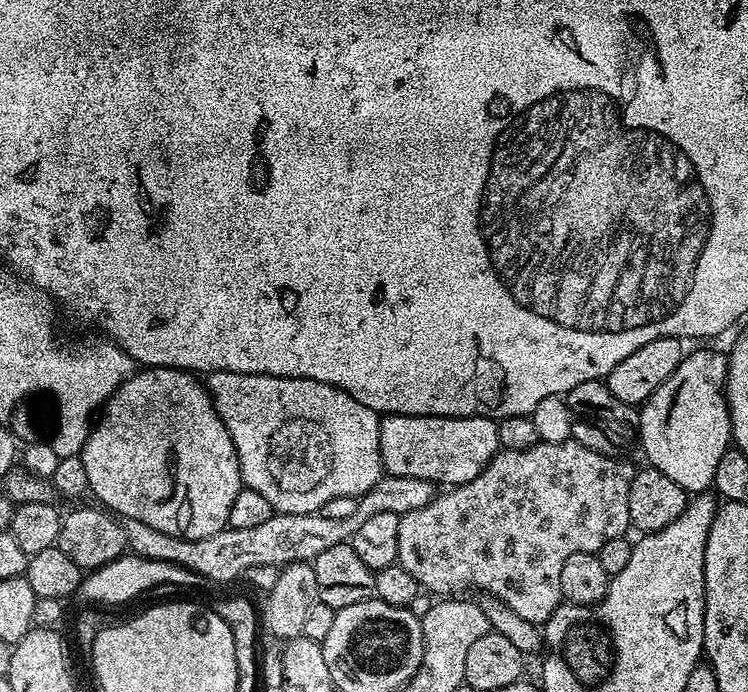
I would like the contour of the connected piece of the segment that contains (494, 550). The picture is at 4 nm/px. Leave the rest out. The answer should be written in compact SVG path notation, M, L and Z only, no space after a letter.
M573 439L549 444L541 442L526 450L503 449L497 452L495 458L484 467L482 474L478 474L478 478L441 491L426 506L422 506L422 510L410 510L405 516L400 517L396 559L402 567L410 570L410 574L414 574L414 578L420 583L425 593L431 593L436 598L448 598L455 593L452 592L455 588L481 588L482 591L488 592L484 594L499 600L510 610L514 610L518 618L537 626L543 626L550 618L550 614L554 614L554 610L562 602L560 579L562 578L562 566L566 566L566 558L570 558L570 554L582 554L583 552L599 553L600 548L606 546L606 542L625 535L629 531L630 486L637 474L637 469L623 464L622 461L623 459L615 456L598 454Z

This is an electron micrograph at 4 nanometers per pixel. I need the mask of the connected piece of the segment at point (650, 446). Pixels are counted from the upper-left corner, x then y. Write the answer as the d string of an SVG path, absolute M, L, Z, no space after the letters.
M696 348L687 353L684 361L678 366L678 370L674 370L674 374L670 374L670 378L666 378L666 382L662 382L662 386L658 390L654 390L645 404L639 409L640 413L640 431L638 433L639 447L644 447L644 456L649 465L659 470L662 474L666 474L666 478L674 478L674 482L678 482L678 486L682 486L685 492L689 494L704 494L714 485L714 470L718 470L718 462L722 459L722 454L726 454L726 450L732 444L732 423L730 422L730 410L728 409L728 397L726 395L726 377L728 374L728 357L722 351L715 352L712 348Z

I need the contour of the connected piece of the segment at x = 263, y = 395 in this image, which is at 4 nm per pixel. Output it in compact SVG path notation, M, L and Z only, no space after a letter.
M214 372L207 377L206 391L212 398L212 405L222 418L226 430L232 439L232 445L236 451L236 461L240 467L240 479L243 487L250 490L258 490L266 502L270 502L273 513L285 512L286 514L310 514L319 512L330 498L339 496L362 497L379 482L384 472L384 463L380 457L380 422L381 413L370 410L370 406L362 406L358 398L350 398L342 390L330 386L326 382L314 382L310 378L282 378L270 374L238 374L237 372Z

